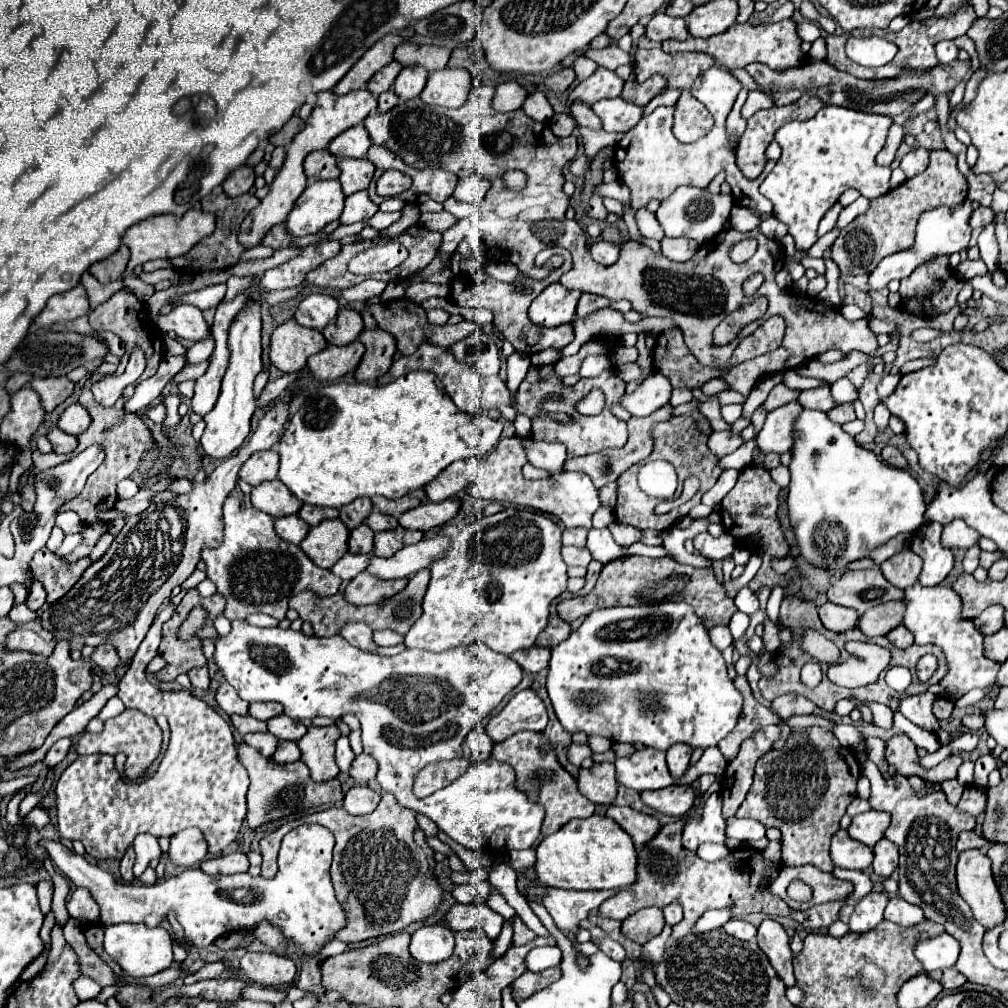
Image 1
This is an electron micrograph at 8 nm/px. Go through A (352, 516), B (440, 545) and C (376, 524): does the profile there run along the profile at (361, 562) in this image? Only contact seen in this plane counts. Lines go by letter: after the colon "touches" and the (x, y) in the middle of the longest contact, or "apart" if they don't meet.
A: apart
B: touches (369, 563)
C: apart

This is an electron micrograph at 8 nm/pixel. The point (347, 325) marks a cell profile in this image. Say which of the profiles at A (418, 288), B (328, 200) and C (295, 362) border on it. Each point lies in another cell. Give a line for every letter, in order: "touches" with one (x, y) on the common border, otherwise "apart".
A: apart
B: apart
C: touches (325, 338)

